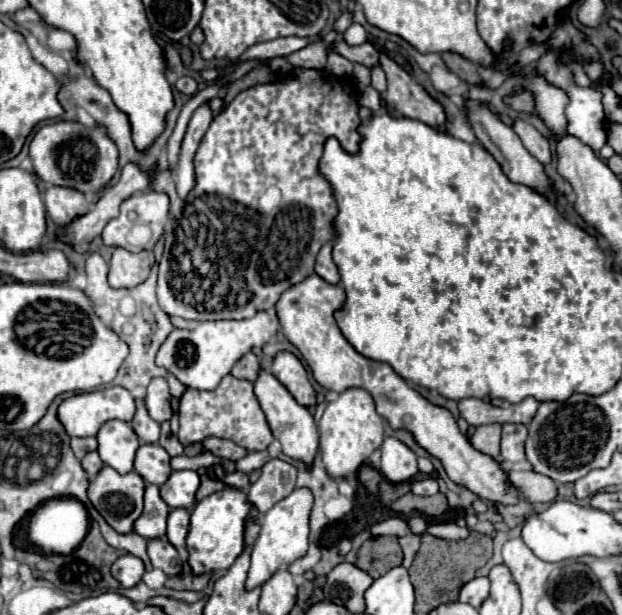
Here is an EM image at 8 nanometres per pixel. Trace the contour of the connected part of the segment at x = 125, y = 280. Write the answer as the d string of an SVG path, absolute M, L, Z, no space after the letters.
M117 247L109 261L109 285L115 289L135 287L147 279L153 263L153 251L131 253L127 249Z

